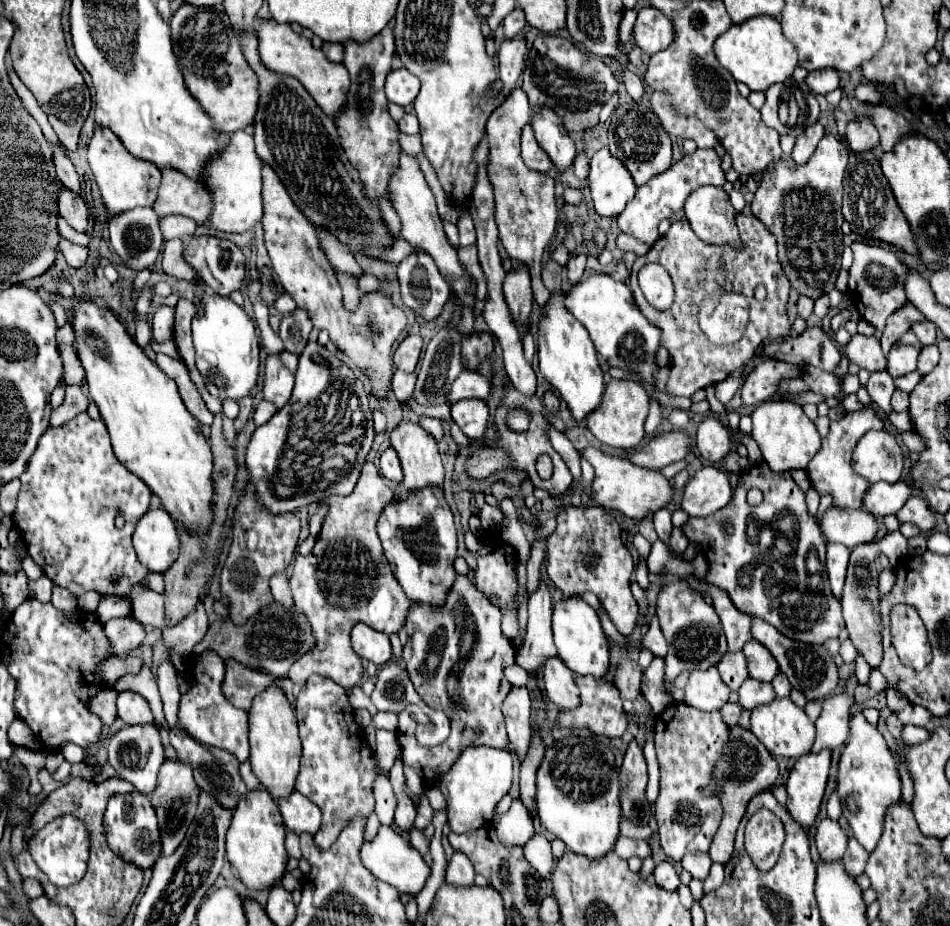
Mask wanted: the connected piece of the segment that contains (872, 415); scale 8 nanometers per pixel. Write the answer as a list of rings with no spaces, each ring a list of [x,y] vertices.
[[[872,405],[864,407],[860,411],[846,413],[842,419],[830,423],[830,431],[822,439],[822,447],[812,457],[806,471],[808,471],[808,479],[810,479],[812,487],[816,487],[816,491],[820,495],[832,493],[832,499],[834,499],[832,505],[848,507],[848,509],[858,509],[862,505],[862,497],[870,485],[864,477],[860,477],[858,473],[852,471],[850,459],[852,459],[852,451],[854,451],[856,443],[860,441],[860,437],[868,431],[880,431],[880,429],[884,429],[884,419],[878,415],[878,411]]]

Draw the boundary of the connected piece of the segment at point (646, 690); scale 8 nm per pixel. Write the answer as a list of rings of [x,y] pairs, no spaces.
[[[654,657],[650,667],[644,671],[642,695],[652,705],[656,715],[660,715],[664,711],[664,707],[668,707],[672,703],[672,699],[666,697],[666,693],[662,691],[662,681],[664,681],[664,659]]]

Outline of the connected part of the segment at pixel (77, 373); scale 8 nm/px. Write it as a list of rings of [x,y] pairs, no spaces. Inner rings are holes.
[[[60,345],[60,357],[64,363],[64,383],[66,385],[82,385],[84,369],[76,357],[74,345]]]

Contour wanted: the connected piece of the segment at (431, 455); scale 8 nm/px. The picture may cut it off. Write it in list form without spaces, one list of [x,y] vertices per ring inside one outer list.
[[[402,419],[390,433],[390,445],[396,449],[404,469],[404,489],[414,491],[426,485],[442,487],[444,469],[434,437],[410,419]]]

